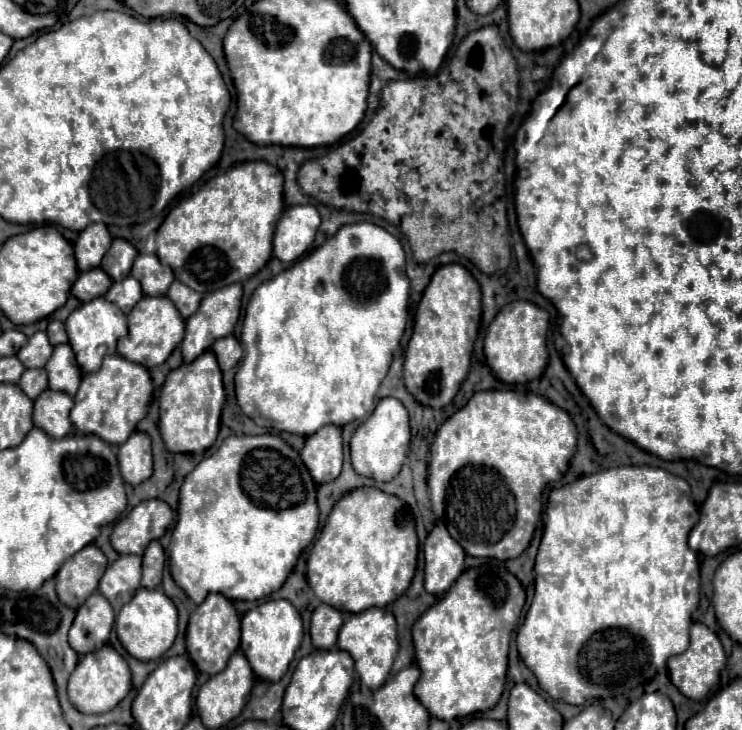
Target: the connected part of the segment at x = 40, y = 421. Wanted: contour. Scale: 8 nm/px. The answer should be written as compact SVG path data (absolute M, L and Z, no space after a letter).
M44 390L34 400L34 426L40 426L54 438L64 438L72 430L70 410L74 402L68 394Z

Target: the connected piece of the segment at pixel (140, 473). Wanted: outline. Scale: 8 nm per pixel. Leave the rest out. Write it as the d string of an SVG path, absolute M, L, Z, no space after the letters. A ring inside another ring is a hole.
M134 432L118 450L122 478L136 486L152 476L152 442L146 432Z

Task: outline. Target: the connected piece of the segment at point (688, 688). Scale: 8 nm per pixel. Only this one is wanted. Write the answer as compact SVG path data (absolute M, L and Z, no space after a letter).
M696 622L690 628L690 648L678 656L672 656L668 660L668 670L670 670L670 680L672 684L690 700L704 700L712 686L718 684L720 680L720 670L726 664L726 654L724 648L718 640L718 636L706 626Z

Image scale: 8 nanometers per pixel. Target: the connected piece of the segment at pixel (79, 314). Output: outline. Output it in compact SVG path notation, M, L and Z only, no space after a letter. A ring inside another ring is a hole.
M100 296L100 298L94 298L94 300L78 306L68 316L66 332L68 332L70 346L76 354L80 368L86 372L96 372L106 354L116 354L116 342L118 342L118 338L128 334L128 324L126 324L124 312L116 304L112 304Z

